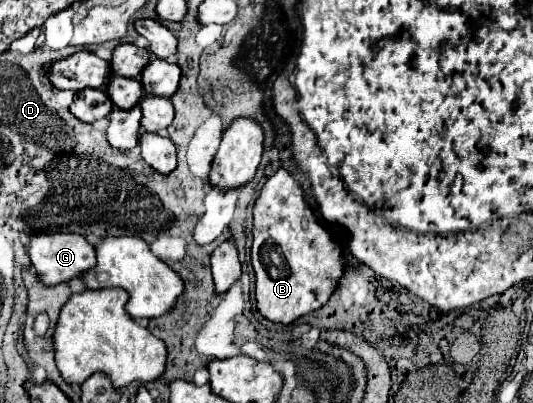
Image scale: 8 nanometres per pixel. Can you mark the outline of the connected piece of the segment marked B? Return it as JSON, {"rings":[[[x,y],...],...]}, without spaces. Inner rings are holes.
{"rings":[[[279,168],[263,186],[257,196],[253,208],[253,246],[251,246],[251,262],[255,270],[255,298],[259,312],[271,320],[281,324],[291,324],[303,314],[309,314],[321,308],[343,276],[343,254],[341,244],[335,238],[335,232],[315,216],[311,206],[305,202],[303,188],[293,178],[287,168]]]}

